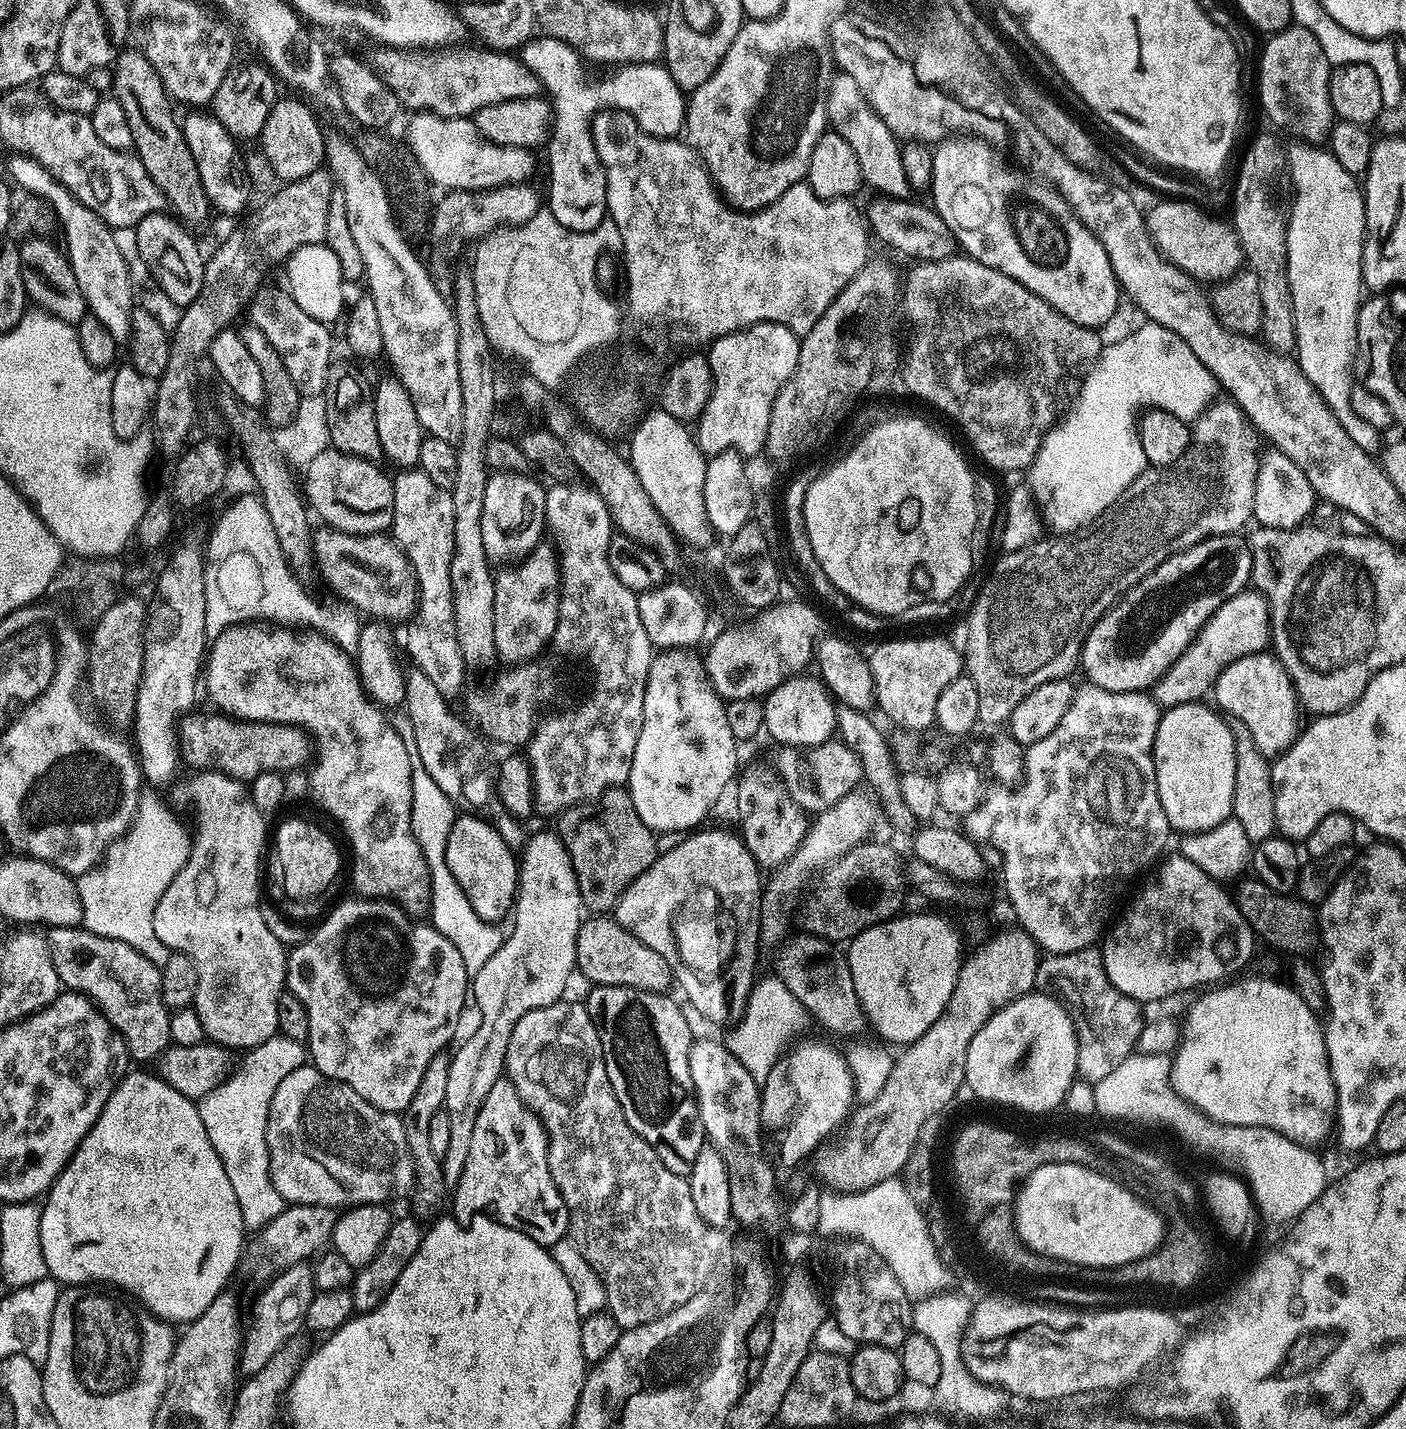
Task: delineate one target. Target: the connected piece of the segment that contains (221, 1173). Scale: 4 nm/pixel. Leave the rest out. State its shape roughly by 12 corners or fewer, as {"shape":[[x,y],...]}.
{"shape":[[117,1084],[42,1200],[48,1275],[191,1322],[246,1229],[200,1109]]}

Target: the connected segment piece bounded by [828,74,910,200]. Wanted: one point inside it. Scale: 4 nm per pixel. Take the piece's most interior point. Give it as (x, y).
(878, 149)

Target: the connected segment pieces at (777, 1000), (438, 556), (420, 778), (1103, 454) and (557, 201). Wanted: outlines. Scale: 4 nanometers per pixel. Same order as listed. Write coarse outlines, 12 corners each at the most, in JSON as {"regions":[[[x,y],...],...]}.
{"regions":[[[760,978],[726,1037],[757,1082],[801,1016],[779,978]],[[397,471],[390,532],[416,575],[402,632],[445,698],[465,687],[450,578],[452,493]],[[406,714],[390,723],[412,771],[410,826],[432,891],[430,923],[475,974],[506,936],[478,918],[446,866],[458,809],[426,774]],[[1178,334],[1101,351],[1030,487],[1053,533],[1094,523],[1149,467],[1141,410],[1201,416],[1214,374]],[[570,45],[519,59],[550,101],[547,211],[571,232],[606,219],[599,112],[676,138],[686,96],[659,63],[595,76]]]}

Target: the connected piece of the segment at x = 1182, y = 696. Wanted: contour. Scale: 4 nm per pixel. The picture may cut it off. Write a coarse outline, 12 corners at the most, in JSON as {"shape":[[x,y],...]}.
{"shape":[[1267,600],[1222,602],[1152,685],[1164,710],[1203,701],[1226,666],[1265,651]]}

